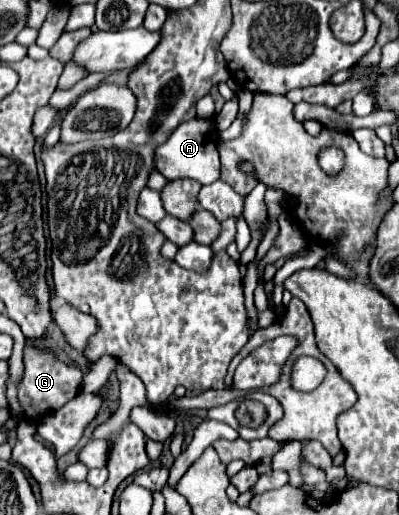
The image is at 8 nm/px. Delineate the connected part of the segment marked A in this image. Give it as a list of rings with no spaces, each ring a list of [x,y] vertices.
[[[191,119],[179,125],[169,139],[155,149],[155,169],[171,179],[195,179],[201,185],[209,185],[219,179],[219,157],[217,157],[217,129],[215,121],[209,119]]]

